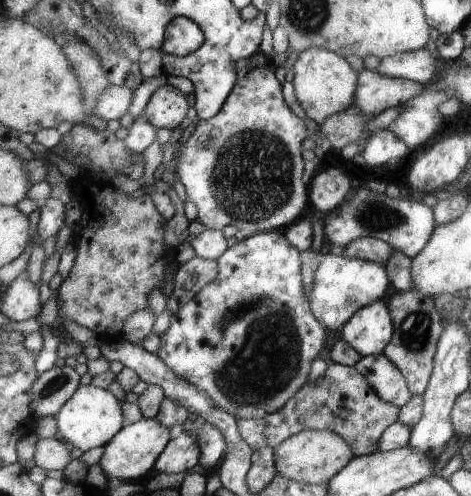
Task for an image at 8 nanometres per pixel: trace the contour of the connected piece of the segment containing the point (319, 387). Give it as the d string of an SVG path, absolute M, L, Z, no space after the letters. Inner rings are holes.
M333 363L328 366L327 372L317 381L308 381L305 385L283 408L274 413L266 414L260 419L239 419L240 433L254 451L265 447L278 447L284 440L300 433L305 429L330 430L340 434L351 446L356 456L372 455L377 453L380 448L380 440L384 432L397 421L400 417L400 407L387 402L373 388L369 379L357 370L356 366L342 365Z

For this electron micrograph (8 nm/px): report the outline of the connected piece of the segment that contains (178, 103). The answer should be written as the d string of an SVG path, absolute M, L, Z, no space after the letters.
M164 83L152 94L144 111L151 124L158 129L175 130L189 112L189 100L179 88Z

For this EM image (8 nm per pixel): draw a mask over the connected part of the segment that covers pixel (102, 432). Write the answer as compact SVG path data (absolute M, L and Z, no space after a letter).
M92 385L80 386L57 414L60 434L81 451L105 447L123 428L123 406L111 390Z

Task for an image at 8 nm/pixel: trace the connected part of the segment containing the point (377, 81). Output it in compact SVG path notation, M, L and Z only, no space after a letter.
M363 69L358 78L353 106L359 107L362 113L376 116L387 108L404 105L423 92L423 83L390 77L373 69Z

